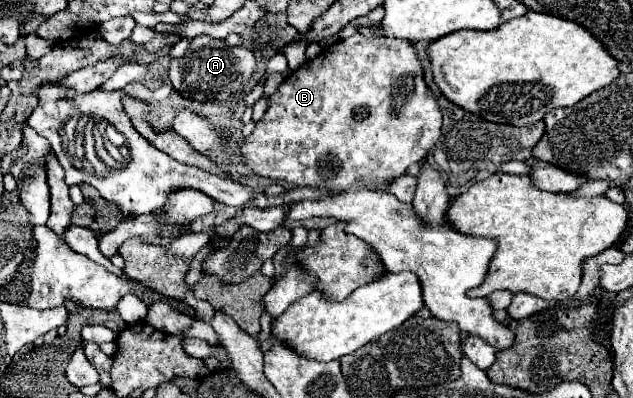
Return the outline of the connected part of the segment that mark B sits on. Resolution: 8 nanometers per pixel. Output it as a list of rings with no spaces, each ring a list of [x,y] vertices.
[[[355,33],[353,37],[337,41],[329,49],[323,49],[321,55],[317,55],[311,61],[307,61],[303,67],[293,71],[279,85],[279,89],[269,97],[269,107],[267,107],[263,119],[255,125],[253,133],[243,139],[243,145],[239,149],[239,157],[241,157],[243,165],[247,165],[255,175],[267,177],[267,179],[273,179],[273,181],[283,181],[283,183],[297,185],[297,187],[309,187],[309,189],[351,189],[353,185],[361,183],[367,189],[385,191],[385,187],[391,181],[395,181],[397,177],[405,175],[407,169],[413,163],[423,161],[427,157],[427,153],[435,147],[439,137],[441,137],[441,111],[439,111],[435,95],[431,93],[431,89],[423,81],[421,63],[419,63],[419,59],[415,55],[413,43],[405,43],[403,39],[365,39],[363,35]]]

